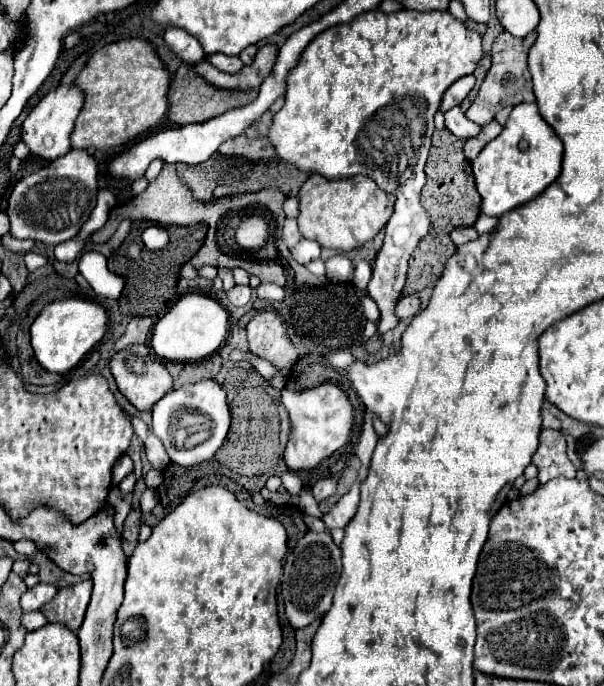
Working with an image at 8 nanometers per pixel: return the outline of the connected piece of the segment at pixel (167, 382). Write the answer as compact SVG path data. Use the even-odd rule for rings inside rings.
M132 345L124 351L118 351L110 361L110 371L118 383L120 393L138 409L138 411L150 411L156 401L160 401L168 391L172 391L172 375L164 367L162 361L154 359L154 353L146 345Z

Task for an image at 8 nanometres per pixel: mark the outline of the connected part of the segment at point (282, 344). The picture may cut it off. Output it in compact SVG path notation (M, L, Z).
M258 313L246 327L250 353L268 359L274 367L286 369L298 361L298 351L286 335L276 313Z

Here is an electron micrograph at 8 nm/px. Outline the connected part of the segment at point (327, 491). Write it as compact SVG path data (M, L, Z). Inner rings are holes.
M334 477L320 479L320 481L316 481L314 487L312 487L312 495L314 495L314 499L316 499L318 503L320 503L322 499L330 497L334 491L336 491L336 479L334 479Z

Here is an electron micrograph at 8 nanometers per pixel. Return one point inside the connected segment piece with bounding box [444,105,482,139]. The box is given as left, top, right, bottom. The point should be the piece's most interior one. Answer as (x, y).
(456, 121)

